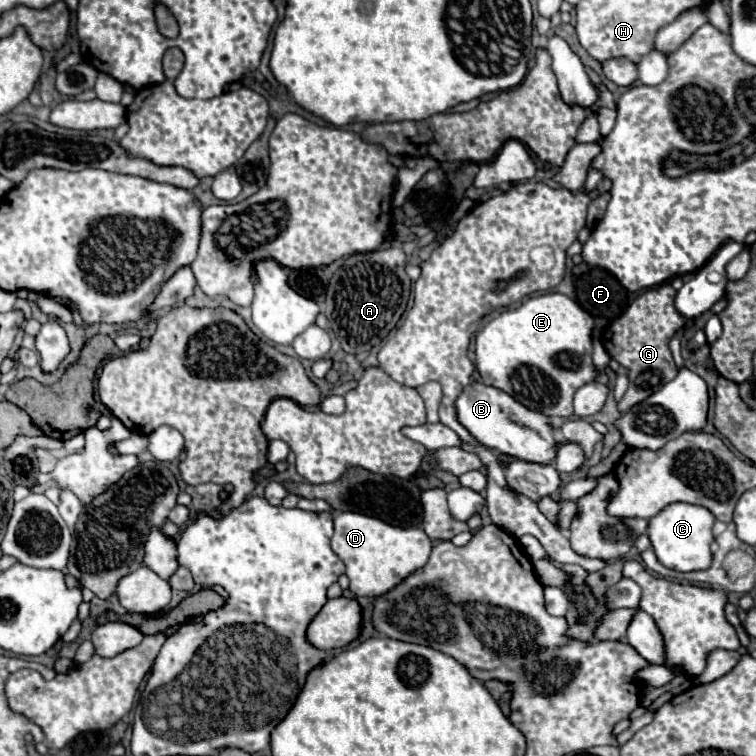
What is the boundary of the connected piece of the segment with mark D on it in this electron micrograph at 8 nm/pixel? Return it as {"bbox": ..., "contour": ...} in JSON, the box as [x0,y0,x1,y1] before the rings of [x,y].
{"bbox":[331,511,433,597],"contour":[[[347,511],[335,515],[335,533],[331,537],[331,547],[347,567],[345,575],[351,581],[349,589],[357,597],[381,597],[383,593],[395,589],[399,581],[423,569],[431,555],[433,543],[419,527],[391,527],[381,519]]]}

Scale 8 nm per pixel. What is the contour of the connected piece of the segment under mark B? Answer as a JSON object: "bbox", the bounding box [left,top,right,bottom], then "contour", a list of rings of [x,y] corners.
{"bbox":[455,383,559,465],"contour":[[[471,383],[467,385],[467,389],[463,389],[455,405],[457,405],[459,421],[485,447],[497,449],[503,455],[509,455],[527,463],[551,465],[555,461],[559,443],[555,439],[557,429],[549,423],[549,417],[539,411],[527,409],[525,405],[521,405],[501,389],[495,389],[483,383]]]}

